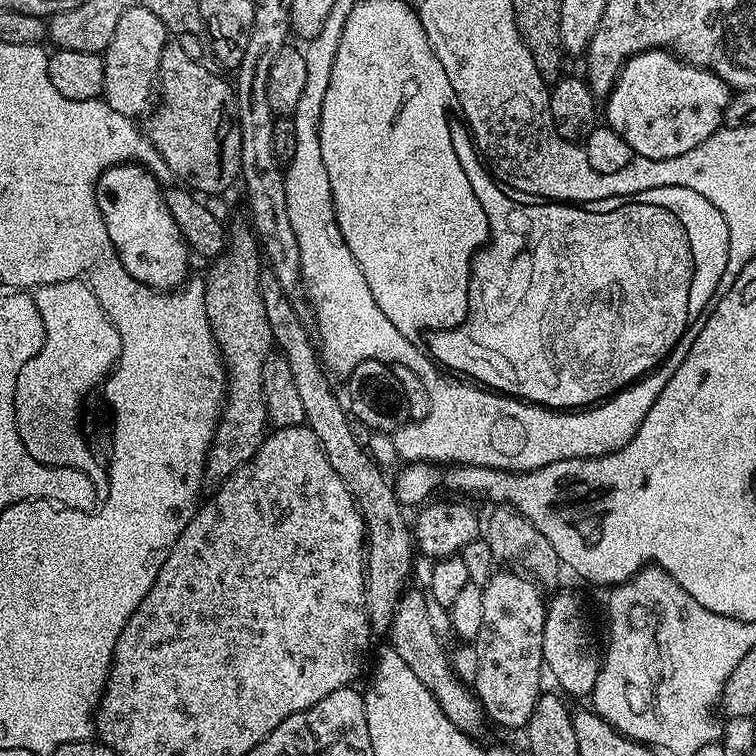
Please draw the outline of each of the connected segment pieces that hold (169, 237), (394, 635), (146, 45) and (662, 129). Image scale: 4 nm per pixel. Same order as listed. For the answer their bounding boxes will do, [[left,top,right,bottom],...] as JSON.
[[96,164,190,290],[386,587,485,733],[102,6,169,118],[606,50,729,158]]

